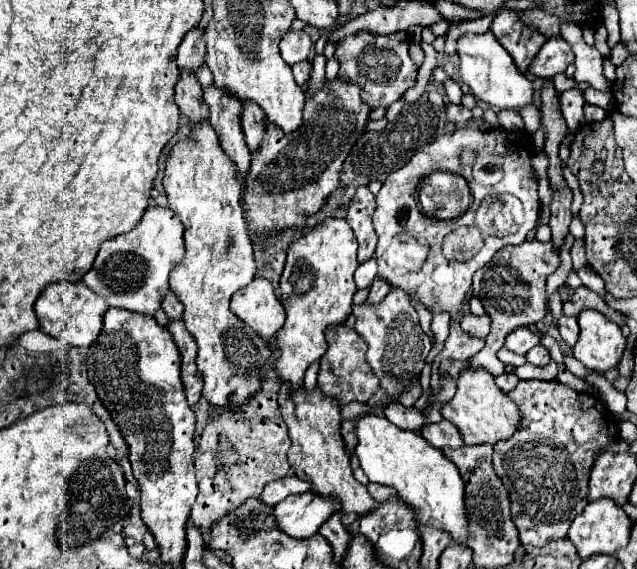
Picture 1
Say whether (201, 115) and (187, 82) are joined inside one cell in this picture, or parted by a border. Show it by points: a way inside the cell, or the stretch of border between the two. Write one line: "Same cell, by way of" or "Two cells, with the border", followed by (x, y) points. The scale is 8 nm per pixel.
Same cell, by way of (192, 104)

